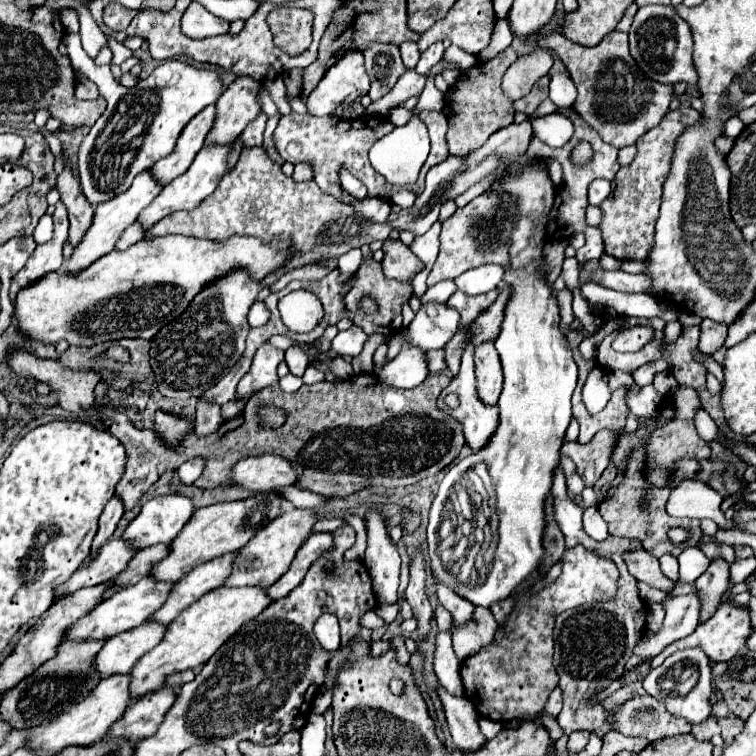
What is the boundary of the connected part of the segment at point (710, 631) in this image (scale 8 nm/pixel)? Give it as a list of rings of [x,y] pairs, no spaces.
[[[721,604],[721,606],[717,608],[717,612],[715,612],[705,624],[699,624],[693,634],[689,634],[687,638],[675,642],[673,646],[665,648],[657,658],[653,658],[653,660],[651,660],[651,668],[657,668],[657,666],[663,662],[663,658],[667,658],[669,654],[673,654],[675,650],[695,648],[695,646],[697,646],[697,648],[703,648],[705,654],[707,654],[713,662],[727,662],[727,660],[731,660],[731,658],[739,652],[739,648],[745,644],[749,632],[751,632],[749,610],[747,610],[747,608],[735,608],[735,606],[729,606],[729,604]]]

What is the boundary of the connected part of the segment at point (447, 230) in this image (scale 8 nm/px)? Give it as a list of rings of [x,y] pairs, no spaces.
[[[485,192],[479,198],[473,198],[465,208],[459,208],[449,220],[447,226],[441,230],[441,248],[439,256],[429,272],[427,286],[437,284],[439,280],[447,278],[457,278],[465,270],[483,266],[483,264],[499,264],[507,266],[509,264],[509,244],[511,244],[511,228],[513,228],[513,218],[515,208],[509,202],[507,196],[501,196],[499,192]]]

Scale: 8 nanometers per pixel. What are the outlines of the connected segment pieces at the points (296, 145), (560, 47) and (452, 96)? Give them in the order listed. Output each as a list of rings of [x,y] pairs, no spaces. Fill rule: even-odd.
[[[291,112],[289,116],[281,116],[273,134],[277,152],[285,162],[294,165],[297,162],[311,162],[313,170],[315,170],[313,180],[317,182],[317,186],[323,192],[333,194],[333,197],[339,202],[351,204],[351,199],[347,197],[339,184],[341,166],[345,166],[351,176],[359,178],[367,186],[369,196],[377,196],[377,198],[387,200],[387,196],[391,196],[395,192],[395,186],[387,184],[383,180],[383,176],[379,176],[377,172],[369,172],[367,152],[381,136],[391,132],[391,122],[387,122],[383,116],[361,116],[355,120],[341,120],[339,118],[337,124],[335,124],[335,120],[337,120],[335,116],[315,118],[311,114],[295,114],[295,112]],[[291,118],[295,118],[295,122]]]
[[[615,30],[593,48],[579,46],[559,32],[541,36],[537,42],[542,48],[551,48],[563,60],[571,74],[571,80],[579,90],[575,102],[577,114],[591,128],[595,128],[607,144],[615,148],[631,146],[637,142],[639,136],[657,126],[661,118],[667,114],[669,102],[673,98],[673,86],[653,82],[639,70],[639,66],[629,54],[625,32]]]
[[[509,46],[505,52],[497,54],[493,60],[477,62],[467,70],[461,70],[459,80],[445,96],[445,108],[451,112],[449,130],[447,130],[447,146],[451,156],[469,156],[471,150],[481,148],[487,138],[497,132],[499,128],[505,128],[515,118],[513,100],[509,100],[501,90],[501,78],[505,70],[517,60],[517,50]]]

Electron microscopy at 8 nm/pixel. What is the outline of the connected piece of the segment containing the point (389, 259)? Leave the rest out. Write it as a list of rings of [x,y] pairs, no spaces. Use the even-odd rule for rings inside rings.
[[[385,240],[383,252],[383,272],[387,278],[411,282],[413,276],[425,268],[425,264],[409,250],[409,246],[399,240]]]

